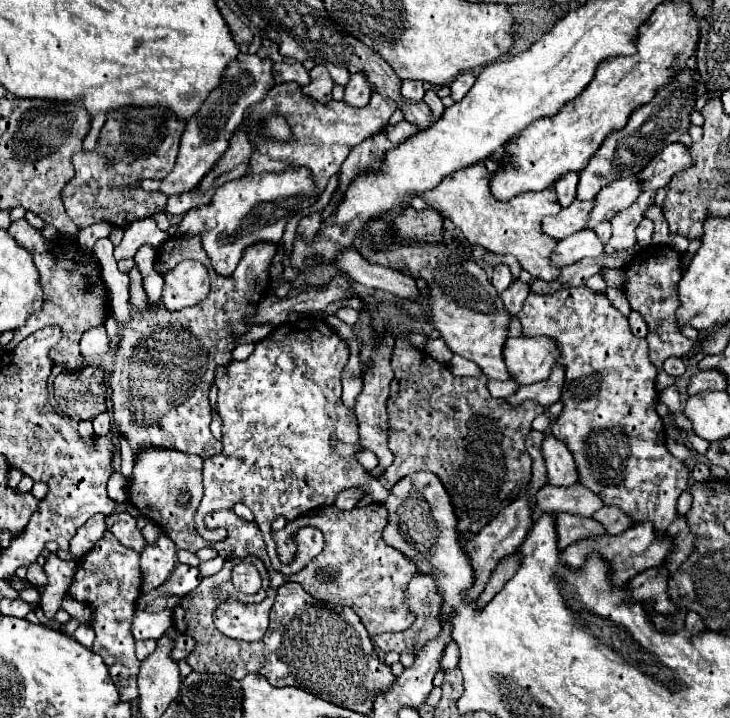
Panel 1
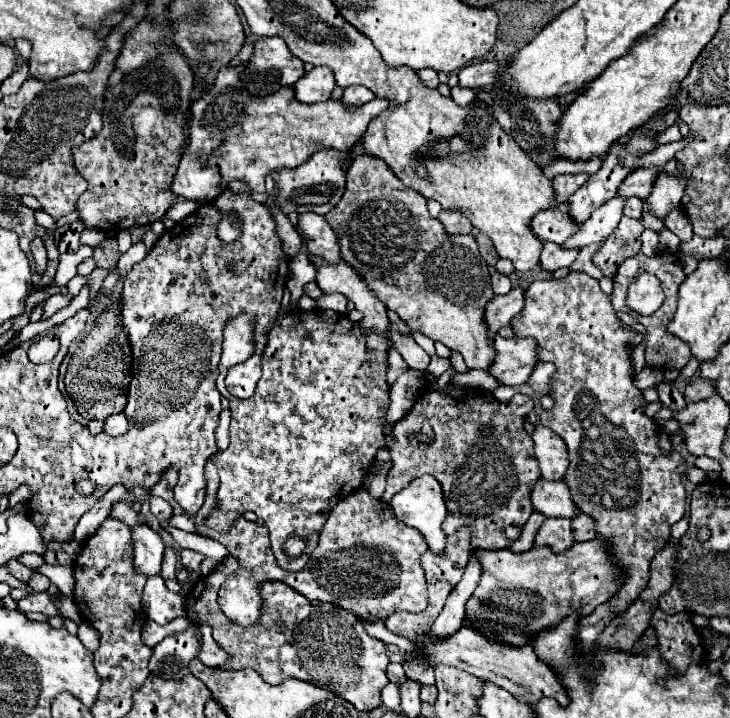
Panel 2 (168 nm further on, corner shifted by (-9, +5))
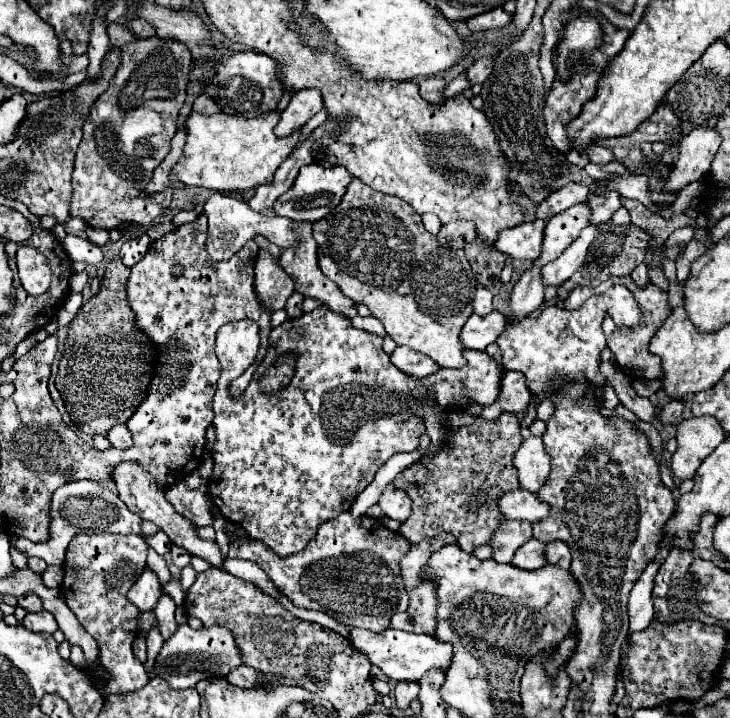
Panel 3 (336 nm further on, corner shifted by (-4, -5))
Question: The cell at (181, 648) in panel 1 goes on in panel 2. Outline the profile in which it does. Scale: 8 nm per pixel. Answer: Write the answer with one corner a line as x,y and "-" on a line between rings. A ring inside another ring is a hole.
202,624
202,626
200,626
200,634
202,634
202,646
200,646
198,658
200,658
206,666
210,666
210,668
224,664
224,660
228,658
228,654
214,642
210,626
208,626
208,624

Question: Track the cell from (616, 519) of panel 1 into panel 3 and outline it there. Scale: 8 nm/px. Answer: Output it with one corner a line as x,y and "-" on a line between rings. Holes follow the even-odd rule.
557,540
557,542
549,542
545,546
545,556
547,556
547,564
555,564
559,568
569,568
569,562
571,562
571,552
567,550
567,546

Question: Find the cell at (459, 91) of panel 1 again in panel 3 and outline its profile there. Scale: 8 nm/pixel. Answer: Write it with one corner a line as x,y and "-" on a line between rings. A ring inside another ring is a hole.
479,58
467,68
467,76
469,76
471,84
483,84
485,78
491,74
491,70
493,70
493,60
491,58

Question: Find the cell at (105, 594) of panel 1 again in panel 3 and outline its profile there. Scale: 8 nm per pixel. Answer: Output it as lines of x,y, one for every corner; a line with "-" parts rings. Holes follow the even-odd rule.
83,534
75,536
65,552
65,578
61,584
61,592
71,612
99,646
95,682
101,686
103,696
133,692
149,682
143,664
131,652
133,640
137,636
139,610
127,600
127,590
135,584
135,580
143,574
147,566
145,558
147,542
141,536

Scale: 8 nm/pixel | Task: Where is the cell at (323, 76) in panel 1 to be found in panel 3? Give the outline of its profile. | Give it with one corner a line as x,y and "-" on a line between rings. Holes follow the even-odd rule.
303,90
303,92
295,92
289,100
289,106
285,108
285,112
279,118
279,124
275,126
275,134
277,136
291,136
293,132
297,132
309,118
313,118
319,110
323,108
323,100
319,96
317,90

